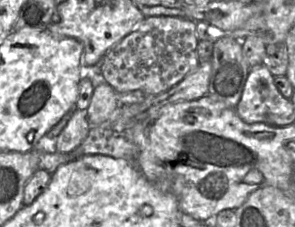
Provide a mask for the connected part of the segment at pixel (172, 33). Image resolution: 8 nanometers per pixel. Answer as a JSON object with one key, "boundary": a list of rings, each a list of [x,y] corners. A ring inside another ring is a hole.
{"boundary":[[[145,17],[102,58],[100,72],[103,81],[111,85],[116,93],[139,90],[147,95],[157,95],[170,90],[200,64],[196,24],[181,17]]]}

